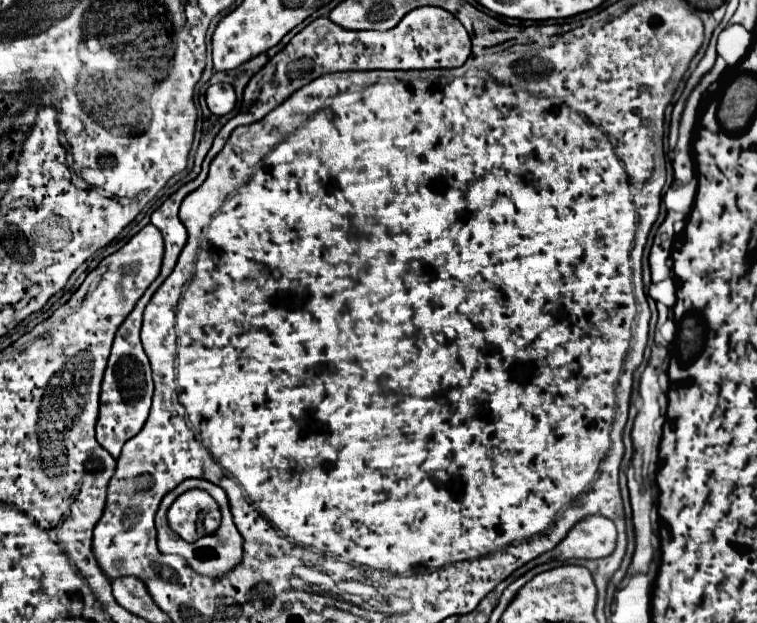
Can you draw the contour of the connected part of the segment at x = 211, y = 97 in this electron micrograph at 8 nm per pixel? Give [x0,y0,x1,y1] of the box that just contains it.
[206,83,236,115]

